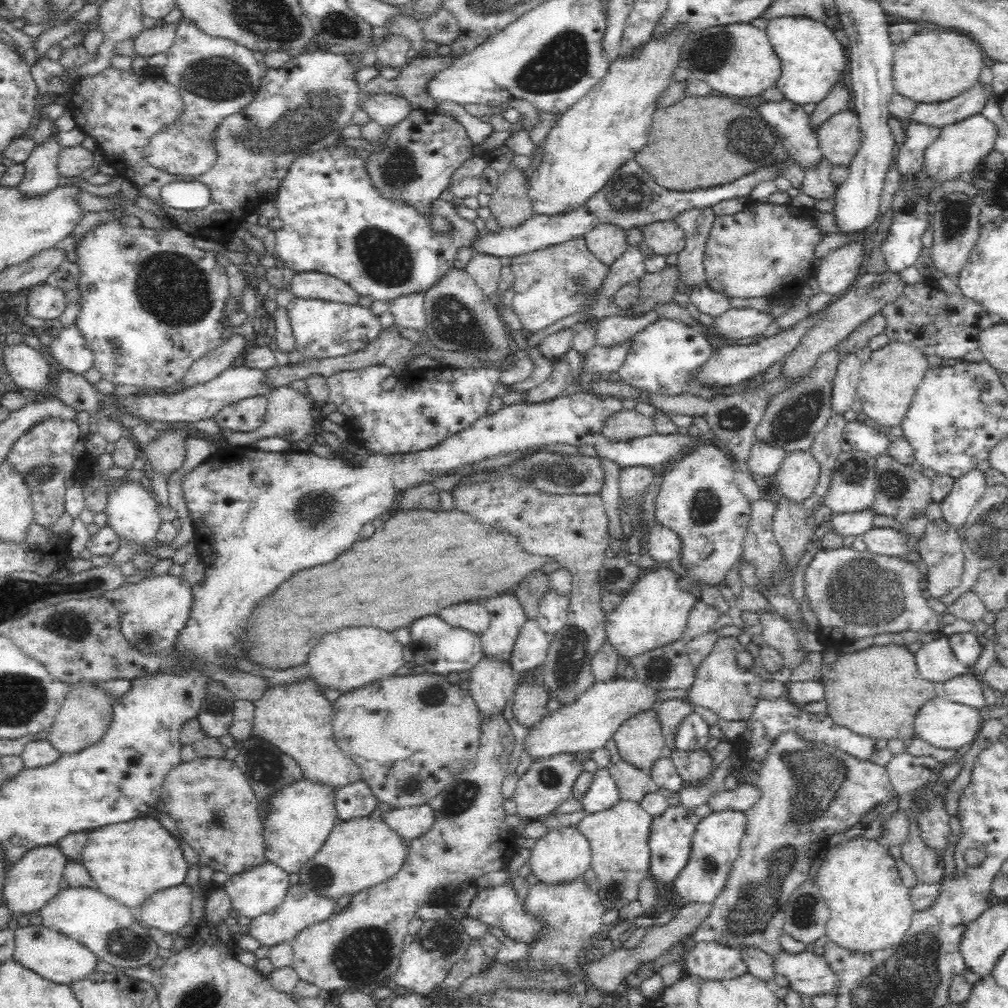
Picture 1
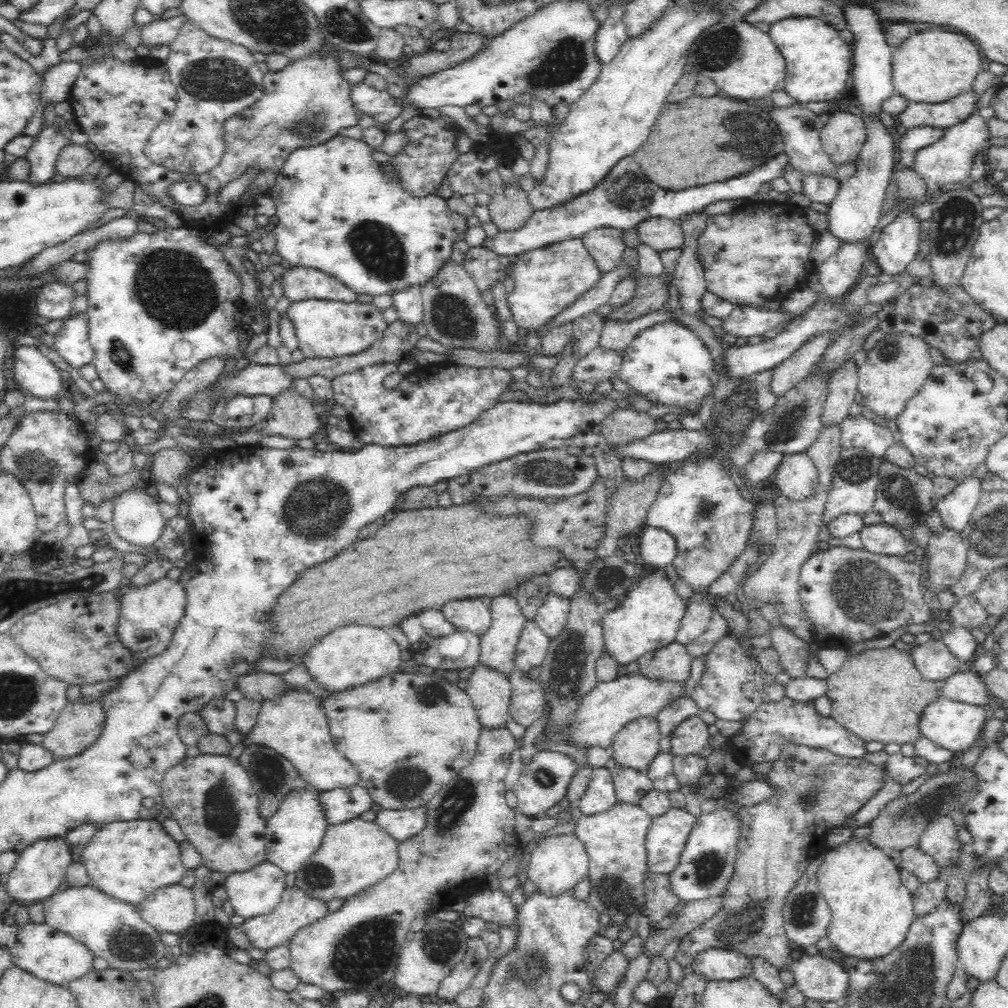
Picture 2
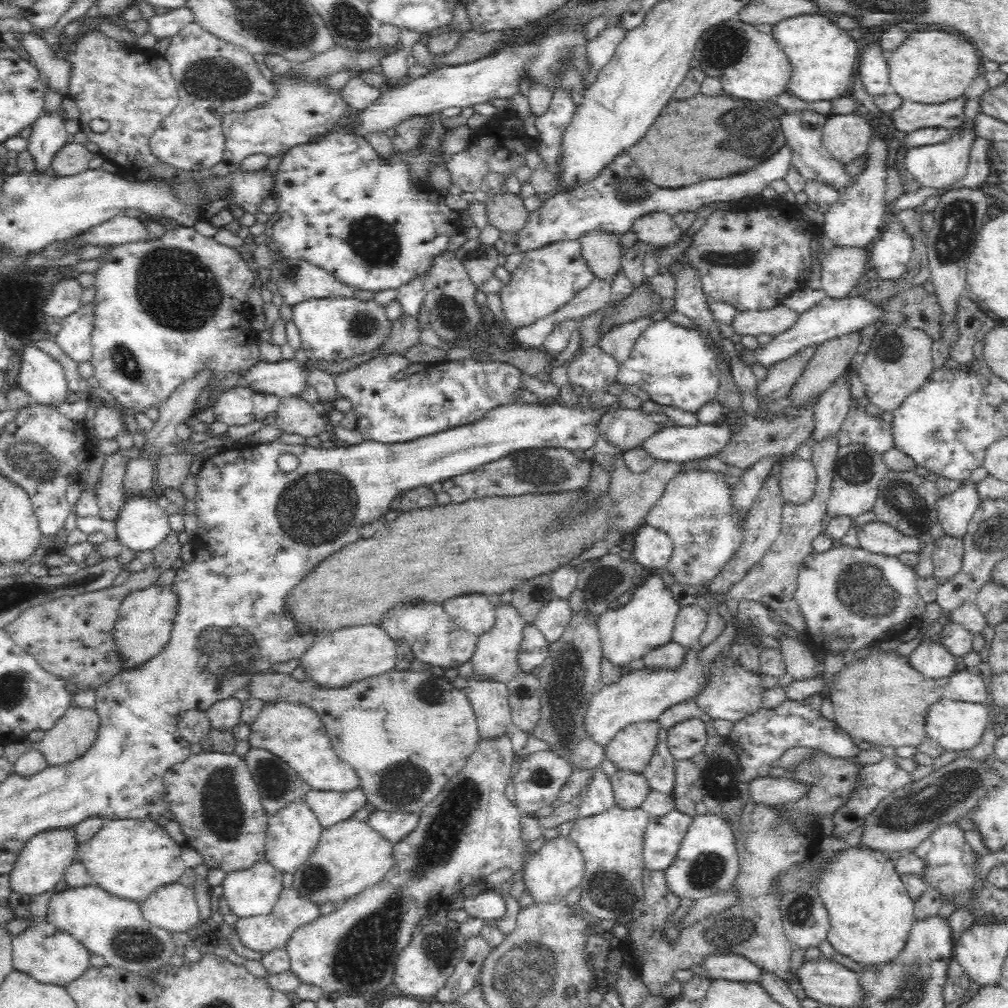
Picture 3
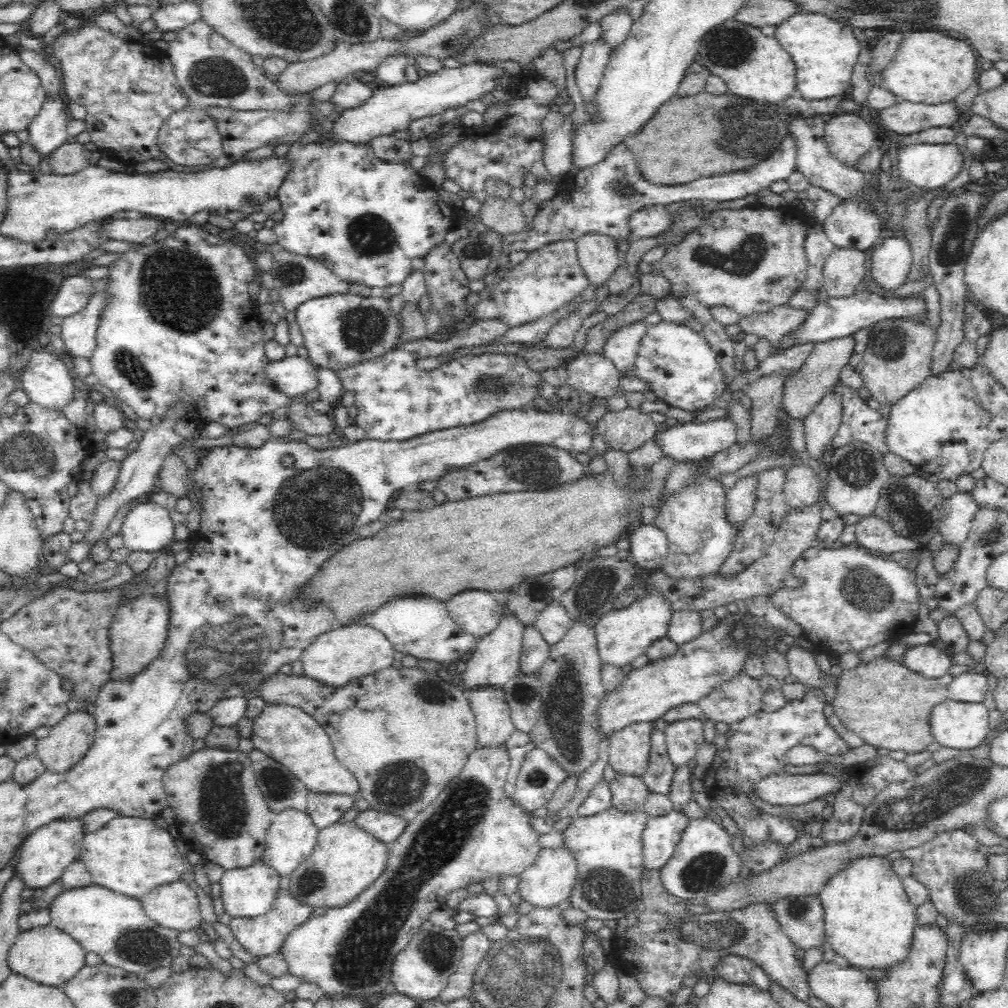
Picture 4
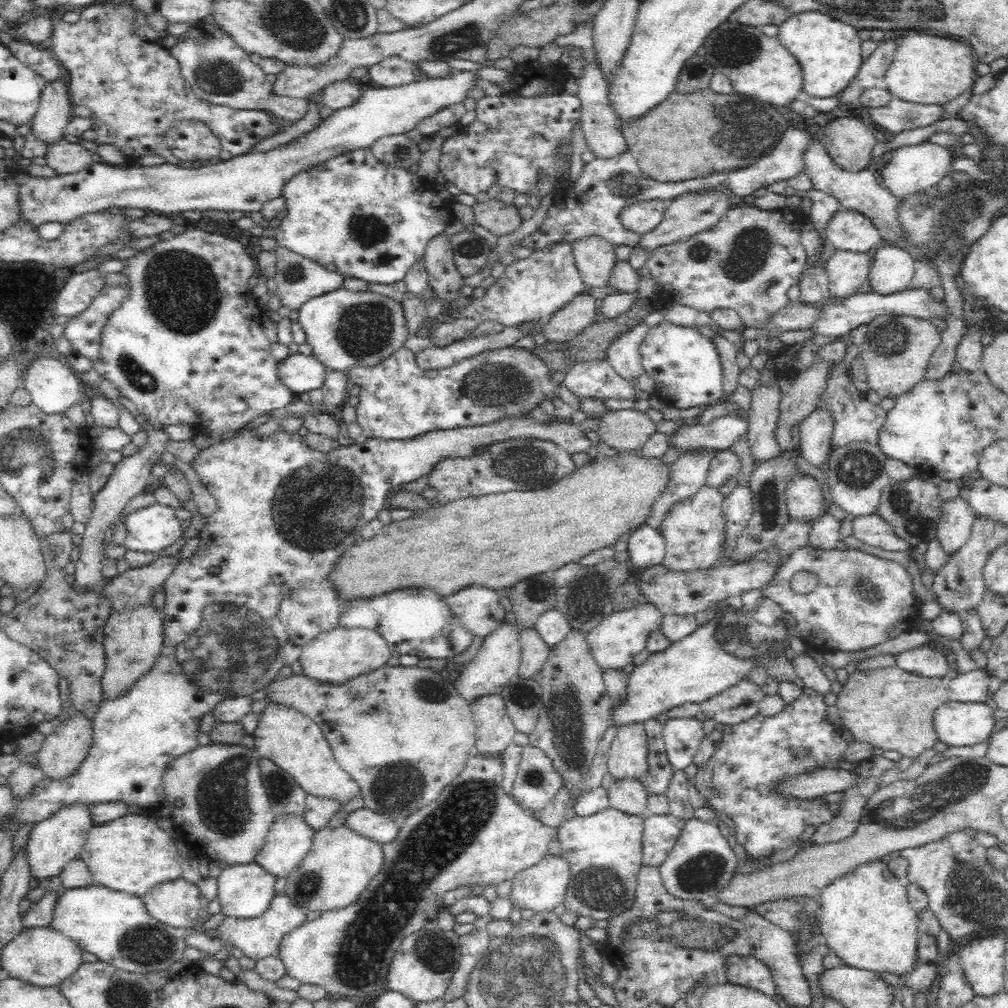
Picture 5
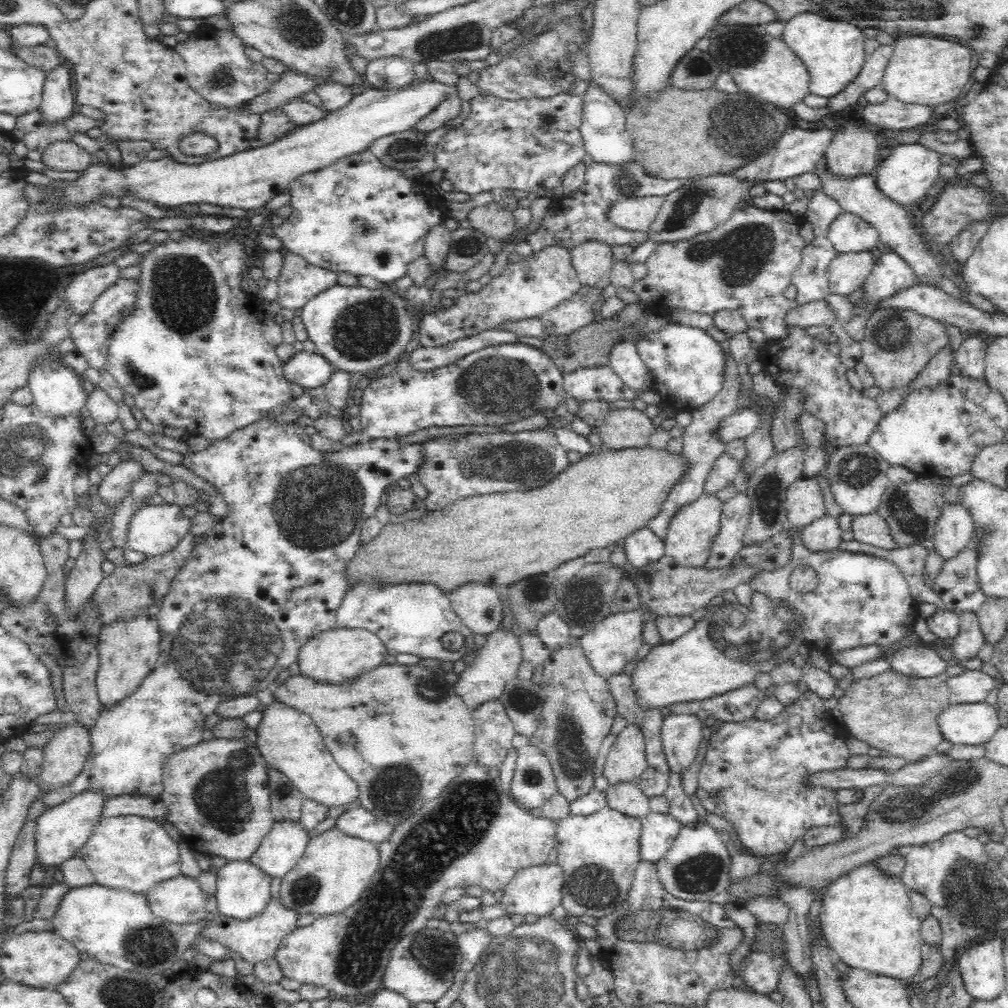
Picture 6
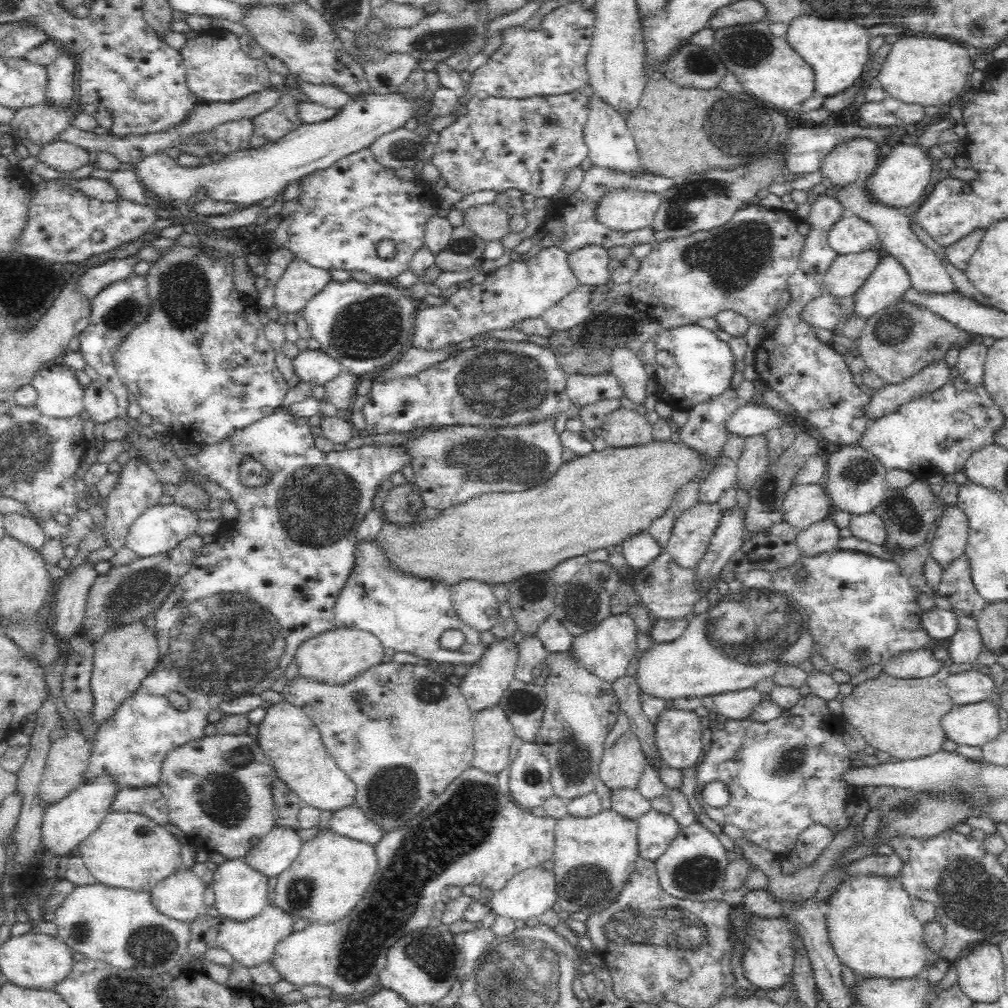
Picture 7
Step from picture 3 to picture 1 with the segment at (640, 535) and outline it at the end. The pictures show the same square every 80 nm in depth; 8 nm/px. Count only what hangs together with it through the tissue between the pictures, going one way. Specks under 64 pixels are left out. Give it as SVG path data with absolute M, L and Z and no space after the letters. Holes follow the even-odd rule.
M660 523L650 528L648 546L648 553L660 565L670 565L670 562L680 558L683 552L682 537Z

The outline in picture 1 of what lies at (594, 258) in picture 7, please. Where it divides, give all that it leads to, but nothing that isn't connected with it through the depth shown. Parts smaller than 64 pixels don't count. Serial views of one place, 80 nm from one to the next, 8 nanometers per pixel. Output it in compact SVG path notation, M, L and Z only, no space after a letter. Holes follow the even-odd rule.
M604 222L596 224L585 234L588 248L596 255L598 260L611 265L629 247L626 240L626 229Z

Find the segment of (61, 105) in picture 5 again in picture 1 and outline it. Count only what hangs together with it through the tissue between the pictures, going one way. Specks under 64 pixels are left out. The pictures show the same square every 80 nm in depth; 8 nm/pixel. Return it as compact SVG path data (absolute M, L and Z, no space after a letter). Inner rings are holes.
M56 133L42 146L35 146L32 154L23 167L25 173L17 189L26 198L42 198L50 194L58 182L61 174L58 172L57 158L61 146Z

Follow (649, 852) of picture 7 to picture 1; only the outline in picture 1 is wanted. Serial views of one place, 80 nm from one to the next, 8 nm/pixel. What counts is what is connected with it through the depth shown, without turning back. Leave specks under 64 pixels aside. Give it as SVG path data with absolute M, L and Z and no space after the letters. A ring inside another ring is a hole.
M668 805L662 814L653 817L650 827L649 847L652 853L650 875L661 884L671 884L684 870L692 852L693 836L697 831L699 818L693 810L682 806Z

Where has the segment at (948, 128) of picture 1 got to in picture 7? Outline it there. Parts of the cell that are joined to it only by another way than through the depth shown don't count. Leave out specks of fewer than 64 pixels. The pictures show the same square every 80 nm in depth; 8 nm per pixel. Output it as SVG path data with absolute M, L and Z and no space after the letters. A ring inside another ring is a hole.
M906 142L906 144L898 144L898 146L892 144L891 152L881 157L879 165L866 183L880 203L904 208L920 200L926 186L930 184L934 163L937 162L932 161L930 153L928 154L927 150L920 148L915 142Z

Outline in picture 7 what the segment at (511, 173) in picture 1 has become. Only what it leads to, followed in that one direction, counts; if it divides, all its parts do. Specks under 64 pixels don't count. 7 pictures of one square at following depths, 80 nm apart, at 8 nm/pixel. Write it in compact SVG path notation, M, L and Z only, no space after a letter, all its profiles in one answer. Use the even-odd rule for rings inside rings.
M495 202L476 205L464 212L464 224L485 241L500 240L510 234L511 216Z

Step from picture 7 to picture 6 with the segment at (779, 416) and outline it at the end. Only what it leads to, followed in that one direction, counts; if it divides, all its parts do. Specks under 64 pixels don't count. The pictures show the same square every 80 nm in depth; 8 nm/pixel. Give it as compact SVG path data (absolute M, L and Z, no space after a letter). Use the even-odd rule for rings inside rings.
M744 408L731 416L722 418L722 422L716 426L714 436L724 445L739 439L745 440L756 430L758 422L760 422L758 413L753 408Z

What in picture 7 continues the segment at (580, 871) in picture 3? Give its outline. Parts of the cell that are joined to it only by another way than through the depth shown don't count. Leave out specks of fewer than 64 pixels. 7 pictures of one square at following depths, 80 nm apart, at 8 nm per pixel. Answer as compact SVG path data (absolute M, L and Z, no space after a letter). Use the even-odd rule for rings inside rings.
M538 865L517 872L502 890L494 893L493 897L489 899L489 909L494 910L497 916L527 921L548 912L554 904L557 904L557 888L556 873L552 869L548 870L548 868L542 868L542 865Z

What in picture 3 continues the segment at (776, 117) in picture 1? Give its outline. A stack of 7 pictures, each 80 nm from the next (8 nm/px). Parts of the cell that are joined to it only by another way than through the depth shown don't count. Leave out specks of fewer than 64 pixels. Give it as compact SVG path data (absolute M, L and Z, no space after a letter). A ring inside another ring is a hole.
M809 108L802 110L786 110L778 116L781 129L785 136L785 145L790 149L792 158L791 165L805 179L818 179L824 183L830 183L839 190L845 184L849 183L852 176L848 176L840 164L821 143L822 127L825 125L826 119L830 114L821 114Z

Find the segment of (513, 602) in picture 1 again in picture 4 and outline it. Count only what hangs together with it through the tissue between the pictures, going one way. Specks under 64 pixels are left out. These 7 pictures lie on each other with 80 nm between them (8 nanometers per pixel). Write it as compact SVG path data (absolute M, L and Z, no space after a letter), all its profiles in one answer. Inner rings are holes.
M510 609L502 612L496 628L484 636L477 637L477 643L468 658L466 670L460 674L458 688L465 692L474 685L504 685L519 673L519 658L522 650L524 624Z

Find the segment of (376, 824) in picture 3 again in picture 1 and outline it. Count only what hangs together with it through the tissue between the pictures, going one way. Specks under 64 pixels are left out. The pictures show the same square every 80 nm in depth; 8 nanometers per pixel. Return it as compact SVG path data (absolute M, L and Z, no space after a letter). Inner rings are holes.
M428 803L406 808L396 807L385 812L382 820L394 831L398 831L404 839L410 841L430 832L432 826L436 824L436 812Z

